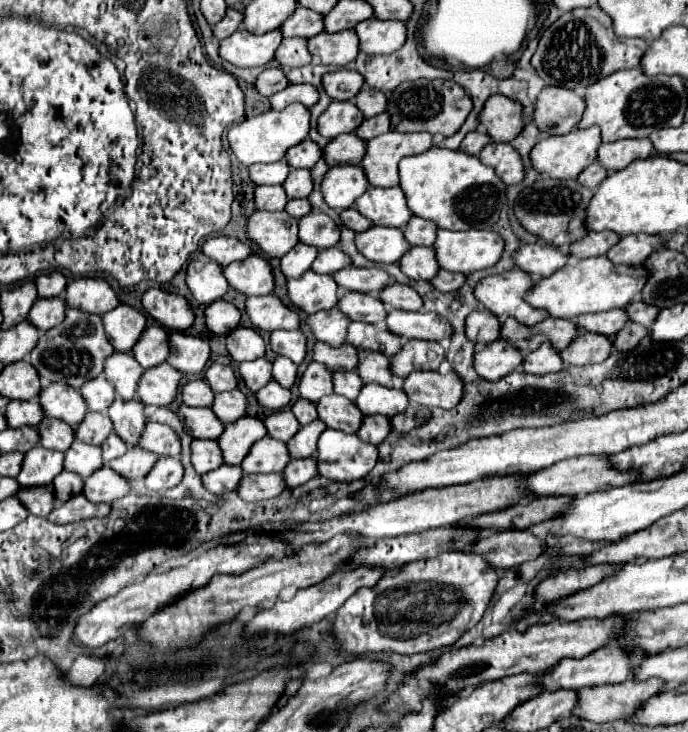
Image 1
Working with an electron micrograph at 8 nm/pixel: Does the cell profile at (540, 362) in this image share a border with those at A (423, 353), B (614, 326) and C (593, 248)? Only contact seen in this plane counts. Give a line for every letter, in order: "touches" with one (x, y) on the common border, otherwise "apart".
A: apart
B: apart
C: apart

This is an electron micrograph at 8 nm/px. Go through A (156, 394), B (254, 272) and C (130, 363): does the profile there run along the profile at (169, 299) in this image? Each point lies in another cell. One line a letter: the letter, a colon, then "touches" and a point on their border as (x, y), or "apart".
A: apart
B: apart
C: apart

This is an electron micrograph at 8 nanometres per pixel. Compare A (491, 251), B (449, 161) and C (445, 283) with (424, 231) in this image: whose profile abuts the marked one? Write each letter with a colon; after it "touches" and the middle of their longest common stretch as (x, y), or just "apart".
A: touches (435, 237)
B: touches (427, 219)
C: apart

